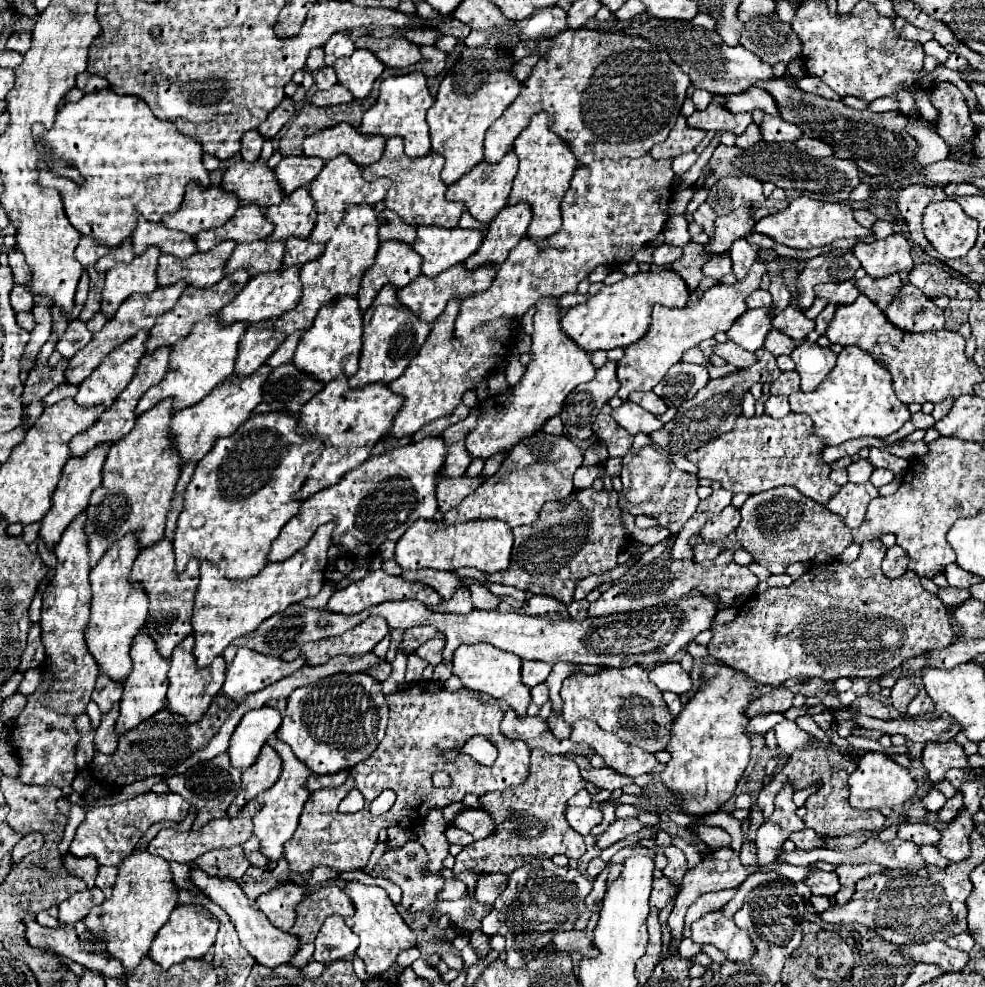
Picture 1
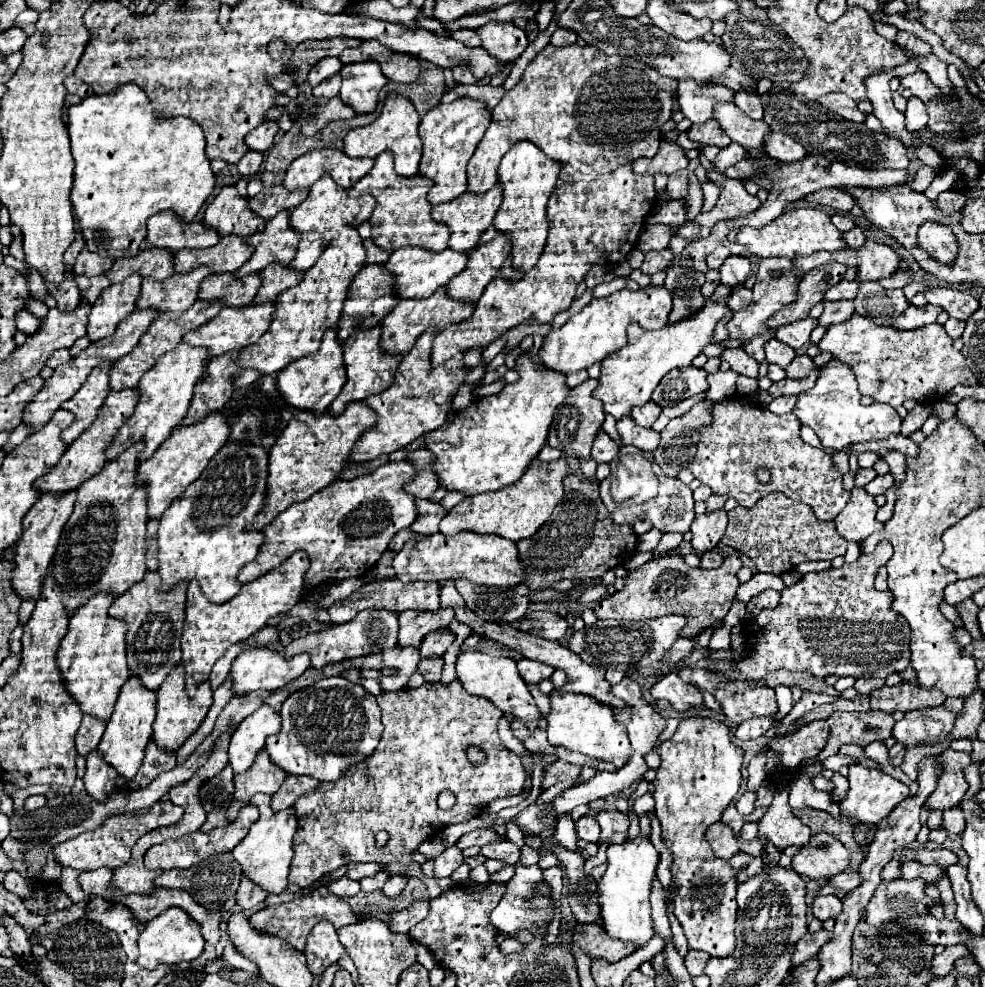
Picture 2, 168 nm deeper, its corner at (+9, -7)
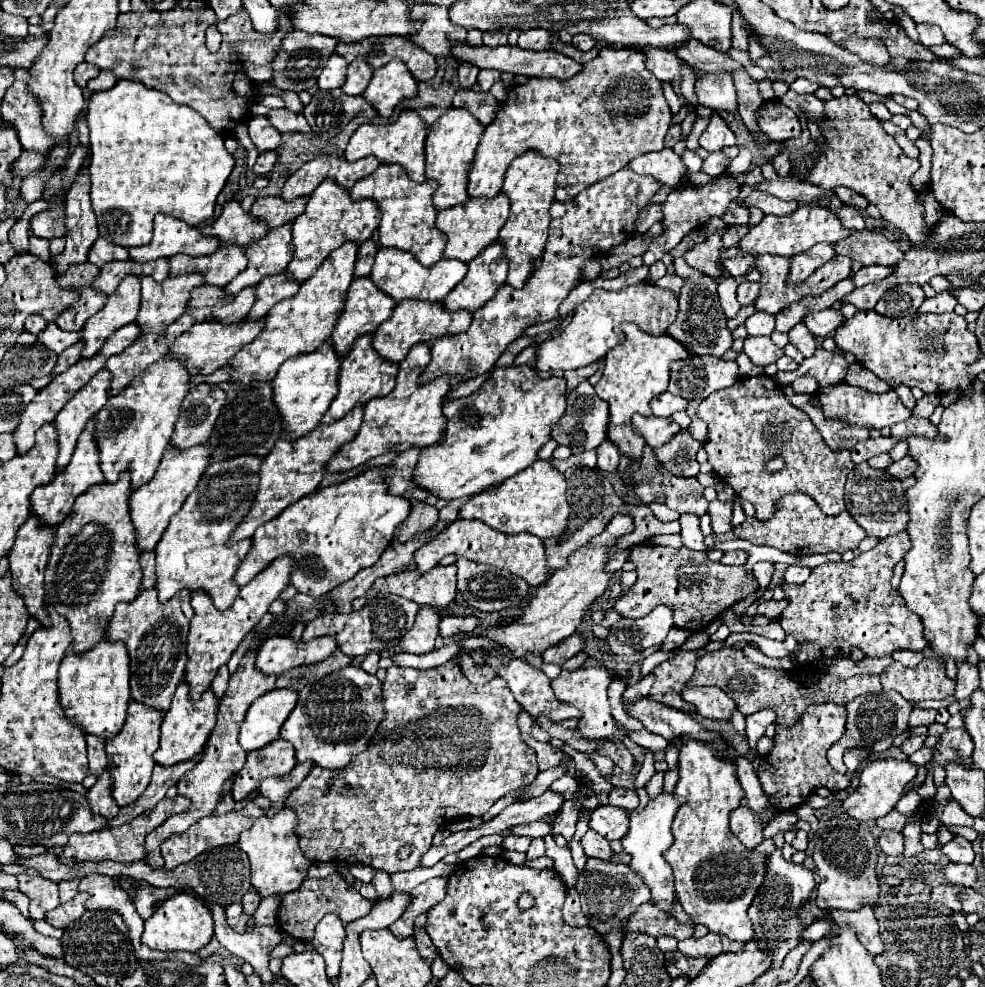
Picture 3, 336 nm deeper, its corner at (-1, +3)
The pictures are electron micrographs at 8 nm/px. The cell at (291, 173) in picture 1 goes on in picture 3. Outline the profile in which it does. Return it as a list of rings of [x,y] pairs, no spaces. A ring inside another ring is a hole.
[[[264,196],[254,202],[250,214],[256,218],[264,218],[270,228],[278,228],[286,222],[292,222],[298,214],[302,214],[306,202],[308,198],[296,198],[292,202],[284,202],[280,196]]]

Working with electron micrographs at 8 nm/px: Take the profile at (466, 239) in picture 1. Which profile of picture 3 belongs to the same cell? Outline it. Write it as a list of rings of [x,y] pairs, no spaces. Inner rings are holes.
[[[380,248],[376,254],[376,260],[374,260],[372,280],[382,292],[392,296],[396,302],[406,300],[406,298],[442,302],[446,298],[446,294],[466,276],[466,272],[468,272],[468,264],[460,262],[456,258],[442,258],[434,266],[426,268],[426,266],[420,266],[416,256],[410,254],[408,250]]]

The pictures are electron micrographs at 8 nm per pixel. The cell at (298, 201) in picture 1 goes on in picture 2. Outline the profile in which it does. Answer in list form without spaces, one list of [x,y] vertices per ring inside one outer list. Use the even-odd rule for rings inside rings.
[[[280,212],[278,216],[274,216],[274,220],[266,222],[264,232],[256,232],[254,236],[246,238],[246,244],[254,248],[254,254],[236,272],[238,278],[262,272],[272,262],[280,266],[290,264],[290,260],[296,256],[298,234],[288,224],[290,224],[290,212]]]

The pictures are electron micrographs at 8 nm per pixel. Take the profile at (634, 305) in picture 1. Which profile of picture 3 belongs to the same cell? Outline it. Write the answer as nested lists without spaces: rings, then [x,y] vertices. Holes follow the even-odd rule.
[[[640,282],[618,292],[594,290],[592,296],[576,308],[570,324],[562,330],[562,334],[544,340],[538,346],[536,368],[548,372],[548,370],[576,370],[588,366],[604,358],[610,348],[626,340],[626,334],[622,332],[624,322],[634,322],[648,334],[664,334],[668,326],[676,320],[676,312],[678,312],[676,294],[656,284]]]

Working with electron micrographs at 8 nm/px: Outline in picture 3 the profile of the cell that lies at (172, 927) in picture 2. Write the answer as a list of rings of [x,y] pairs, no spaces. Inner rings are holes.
[[[174,894],[172,898],[162,902],[160,908],[144,922],[142,944],[160,952],[172,952],[172,950],[198,952],[212,940],[212,936],[214,936],[214,922],[210,910],[192,894]]]

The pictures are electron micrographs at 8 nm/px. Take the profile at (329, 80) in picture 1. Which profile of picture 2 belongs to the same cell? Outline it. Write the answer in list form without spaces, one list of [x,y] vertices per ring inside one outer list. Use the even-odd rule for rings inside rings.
[[[336,74],[330,80],[324,80],[322,84],[318,84],[318,88],[314,88],[312,94],[316,98],[334,98],[340,94],[340,84],[342,84],[342,76]]]

